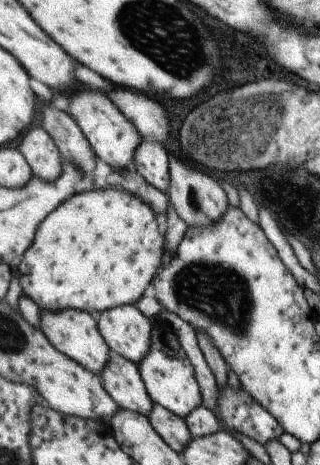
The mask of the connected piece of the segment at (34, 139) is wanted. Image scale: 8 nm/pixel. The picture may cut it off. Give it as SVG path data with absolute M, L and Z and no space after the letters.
M41 126L32 128L19 145L19 150L34 168L34 174L44 180L56 180L62 174L62 154L58 148L52 136Z

